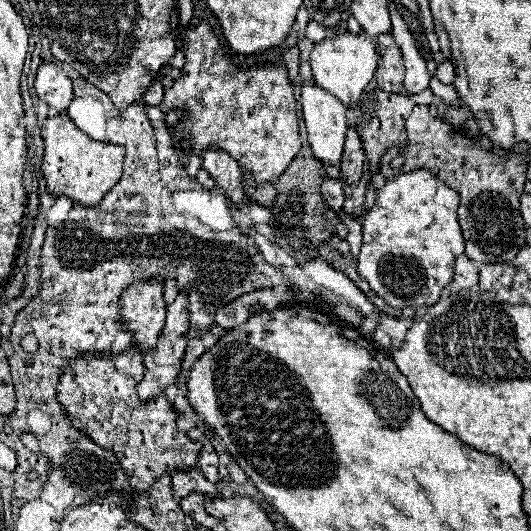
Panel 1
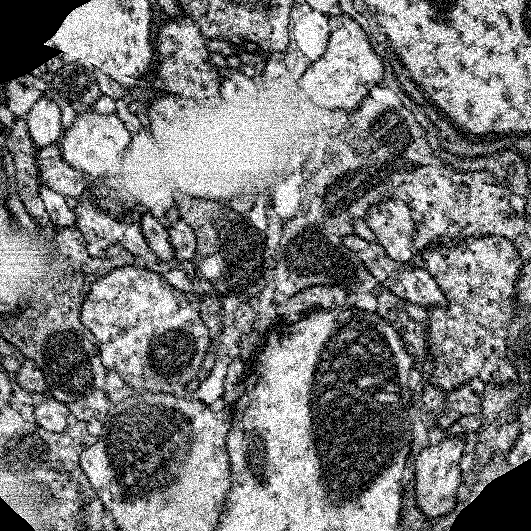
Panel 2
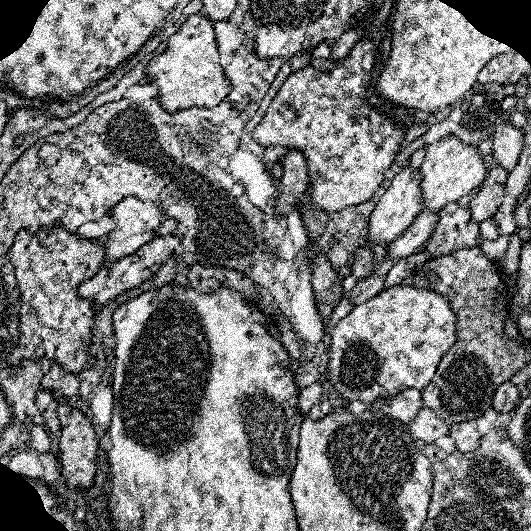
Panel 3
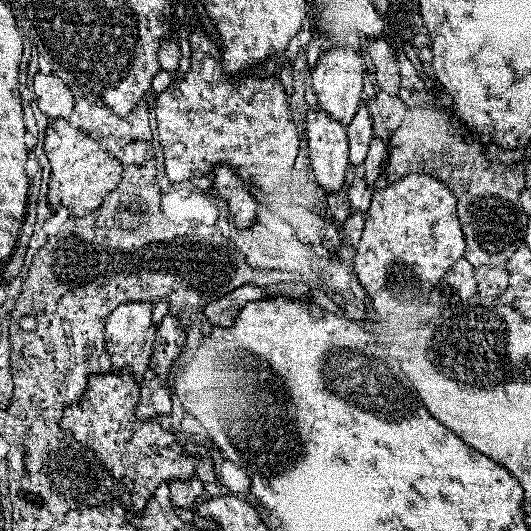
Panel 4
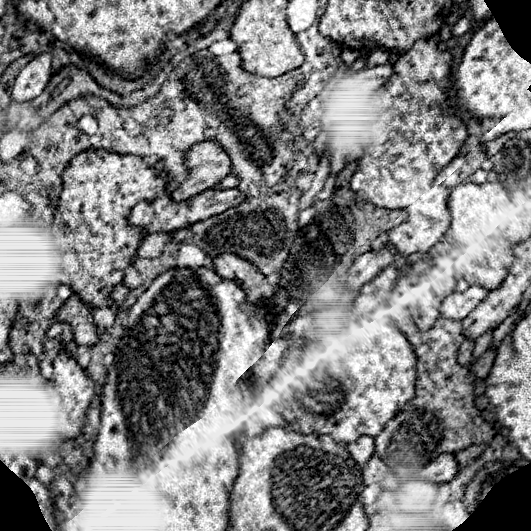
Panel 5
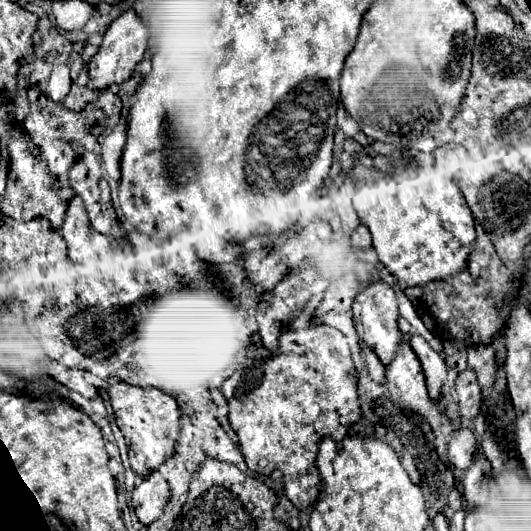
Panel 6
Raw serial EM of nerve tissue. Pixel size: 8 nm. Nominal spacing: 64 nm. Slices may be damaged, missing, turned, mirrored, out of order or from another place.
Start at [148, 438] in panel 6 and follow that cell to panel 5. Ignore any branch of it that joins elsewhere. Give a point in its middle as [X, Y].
[265, 45]

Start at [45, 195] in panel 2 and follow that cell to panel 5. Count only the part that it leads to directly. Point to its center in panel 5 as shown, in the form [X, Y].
[459, 305]

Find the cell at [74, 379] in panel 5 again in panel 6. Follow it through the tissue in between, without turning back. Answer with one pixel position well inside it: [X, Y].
[122, 48]

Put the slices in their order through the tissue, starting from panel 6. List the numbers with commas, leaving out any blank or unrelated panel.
6, 4, 3, 1, 2, 5

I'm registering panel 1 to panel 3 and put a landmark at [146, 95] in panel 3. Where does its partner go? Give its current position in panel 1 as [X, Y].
[63, 215]

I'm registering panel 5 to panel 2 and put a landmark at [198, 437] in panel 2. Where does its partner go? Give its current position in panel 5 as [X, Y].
[266, 468]

